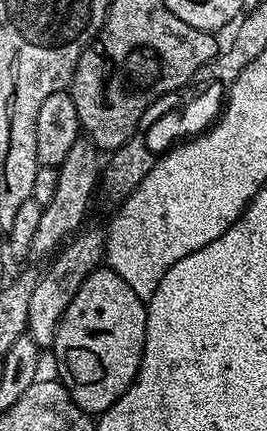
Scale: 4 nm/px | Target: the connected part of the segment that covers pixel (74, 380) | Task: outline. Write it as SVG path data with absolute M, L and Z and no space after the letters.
M92 271L83 285L79 285L79 293L75 293L71 305L67 305L59 321L51 348L51 354L57 358L56 374L71 393L75 405L90 413L106 411L133 384L141 368L141 354L145 352L145 309L146 304L135 297L131 285L127 285L127 281L123 281L123 277L114 271Z

